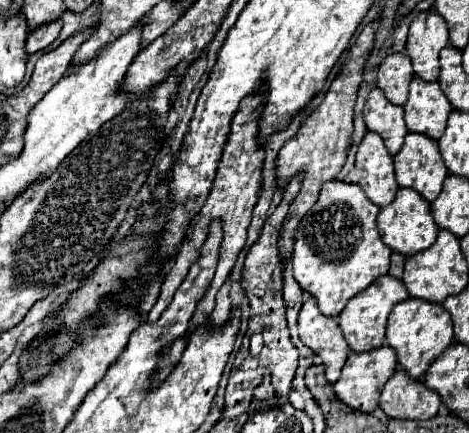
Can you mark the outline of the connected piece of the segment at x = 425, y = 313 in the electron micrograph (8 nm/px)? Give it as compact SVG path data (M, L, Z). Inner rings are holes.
M406 299L404 303L398 303L390 317L388 317L388 329L386 329L386 345L390 345L396 351L398 363L404 367L404 371L418 381L426 369L432 365L432 361L452 345L452 321L450 315L438 305L428 303L422 299Z

